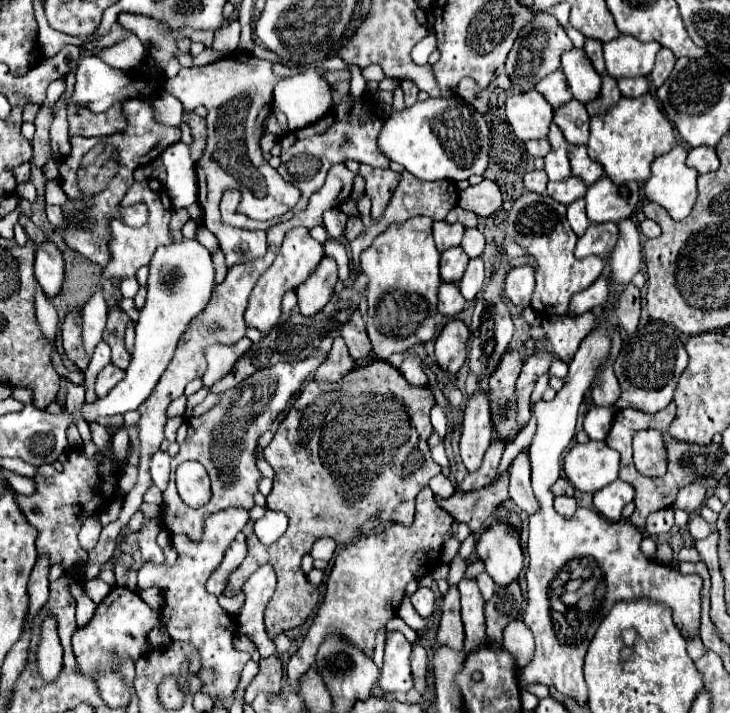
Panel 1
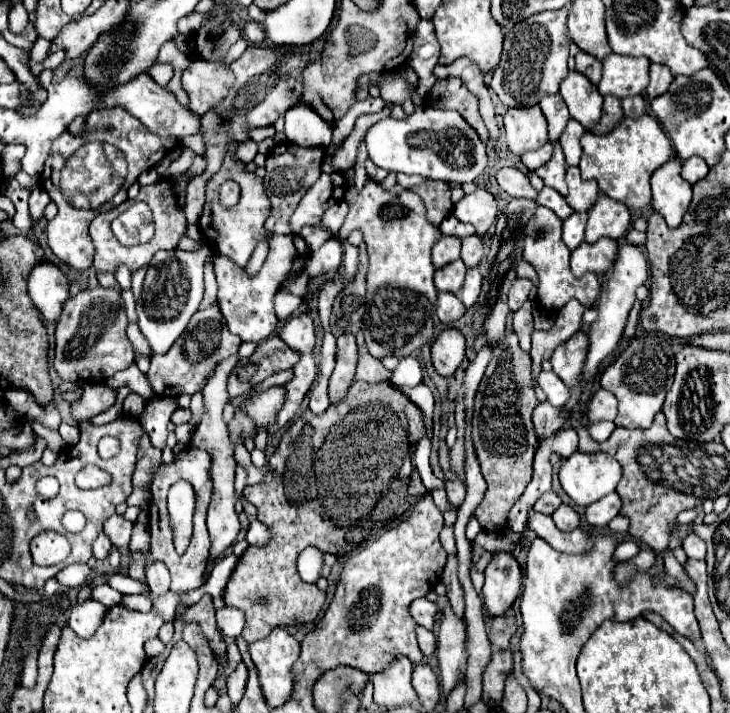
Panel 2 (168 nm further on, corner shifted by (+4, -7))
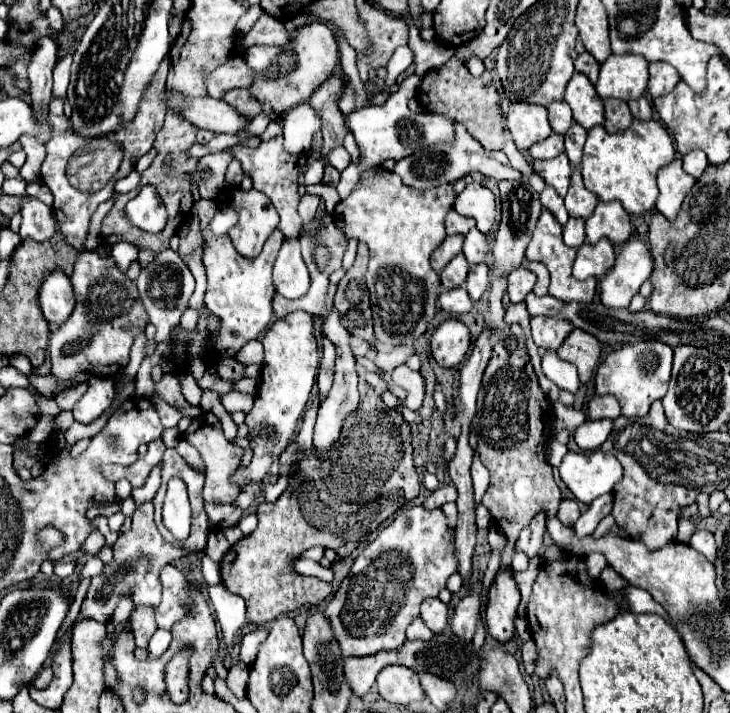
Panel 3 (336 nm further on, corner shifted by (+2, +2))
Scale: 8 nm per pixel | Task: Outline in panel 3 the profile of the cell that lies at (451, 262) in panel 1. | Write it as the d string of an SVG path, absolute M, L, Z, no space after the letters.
M457 254L445 268L443 272L439 274L441 276L441 286L445 290L451 290L451 288L457 288L465 282L467 278L467 272L469 272L469 264L465 260L463 254Z

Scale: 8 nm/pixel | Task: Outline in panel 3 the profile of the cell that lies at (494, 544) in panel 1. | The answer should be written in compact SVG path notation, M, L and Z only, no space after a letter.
M501 568L495 576L495 582L489 590L489 602L485 610L487 630L489 634L505 642L513 638L513 620L517 618L517 606L519 606L519 588L513 578L511 568Z

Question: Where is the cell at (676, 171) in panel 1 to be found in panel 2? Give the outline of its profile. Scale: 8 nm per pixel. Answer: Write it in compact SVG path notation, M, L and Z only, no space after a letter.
M671 159L663 167L659 167L651 177L651 191L653 191L653 209L663 215L669 227L679 227L691 201L691 185L681 177L681 163Z

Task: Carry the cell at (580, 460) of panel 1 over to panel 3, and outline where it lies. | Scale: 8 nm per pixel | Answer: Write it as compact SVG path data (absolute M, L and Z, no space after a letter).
M567 452L559 466L561 480L577 500L591 504L601 494L613 492L623 476L619 460L607 452Z

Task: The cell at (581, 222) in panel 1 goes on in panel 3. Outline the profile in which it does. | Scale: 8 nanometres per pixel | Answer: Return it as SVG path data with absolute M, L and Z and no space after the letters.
M569 218L563 226L565 244L571 248L579 248L585 242L585 220L583 218Z

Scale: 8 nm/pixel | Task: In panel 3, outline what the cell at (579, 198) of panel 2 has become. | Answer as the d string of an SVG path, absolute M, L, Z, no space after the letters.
M573 170L573 174L571 174L571 186L569 186L569 192L565 196L567 212L571 216L589 218L591 212L593 212L593 208L595 208L595 204L597 204L597 196L585 188L581 172Z

